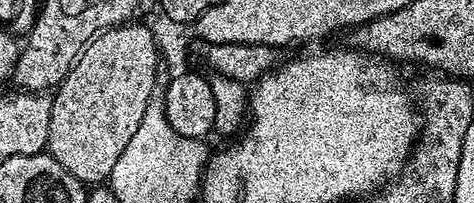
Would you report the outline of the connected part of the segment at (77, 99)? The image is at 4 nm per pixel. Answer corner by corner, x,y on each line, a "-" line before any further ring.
142,21
121,23
119,27
109,27
100,32
86,44
78,56
78,62
53,92
52,121
48,125
46,142
48,153
84,185
105,184
120,153
124,153
136,129
140,129
140,121
144,121
144,109
148,109
148,101
152,97
158,60
158,46
149,26

